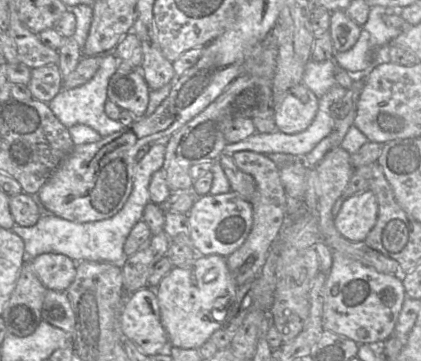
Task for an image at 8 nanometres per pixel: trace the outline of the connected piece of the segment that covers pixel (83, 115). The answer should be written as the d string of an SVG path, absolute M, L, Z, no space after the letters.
M113 53L103 54L99 69L87 83L71 89L62 89L47 103L48 107L67 128L76 124L84 124L97 131L102 137L122 130L125 126L119 120L110 119L104 110L108 99L107 88L109 80L117 71L118 66L119 59Z

